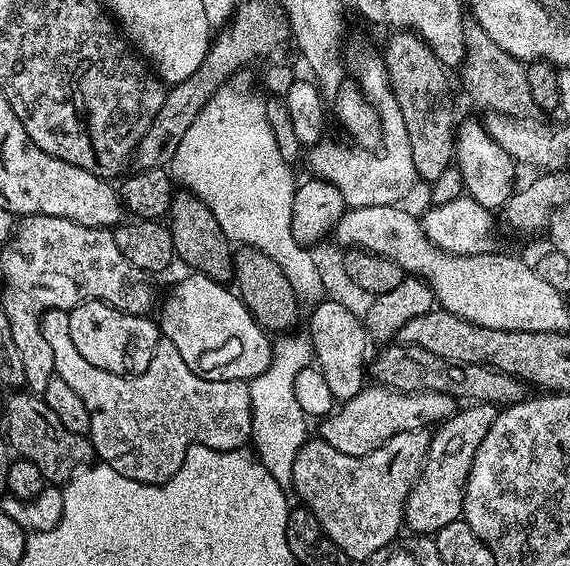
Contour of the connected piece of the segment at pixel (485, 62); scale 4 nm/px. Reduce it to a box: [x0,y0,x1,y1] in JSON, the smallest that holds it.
[461,25,535,117]

